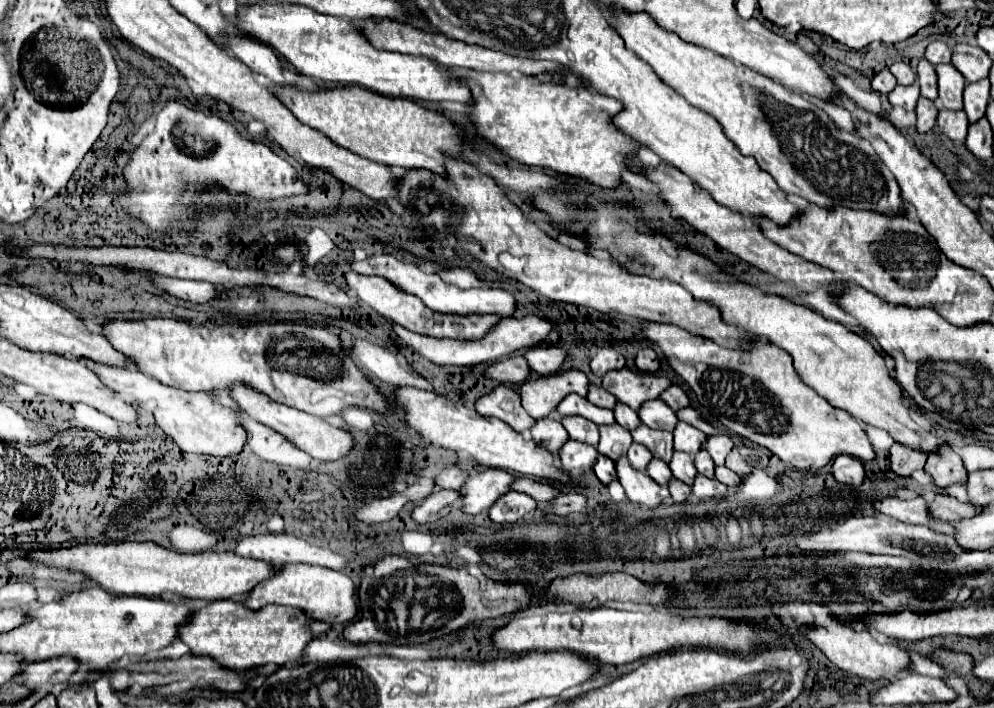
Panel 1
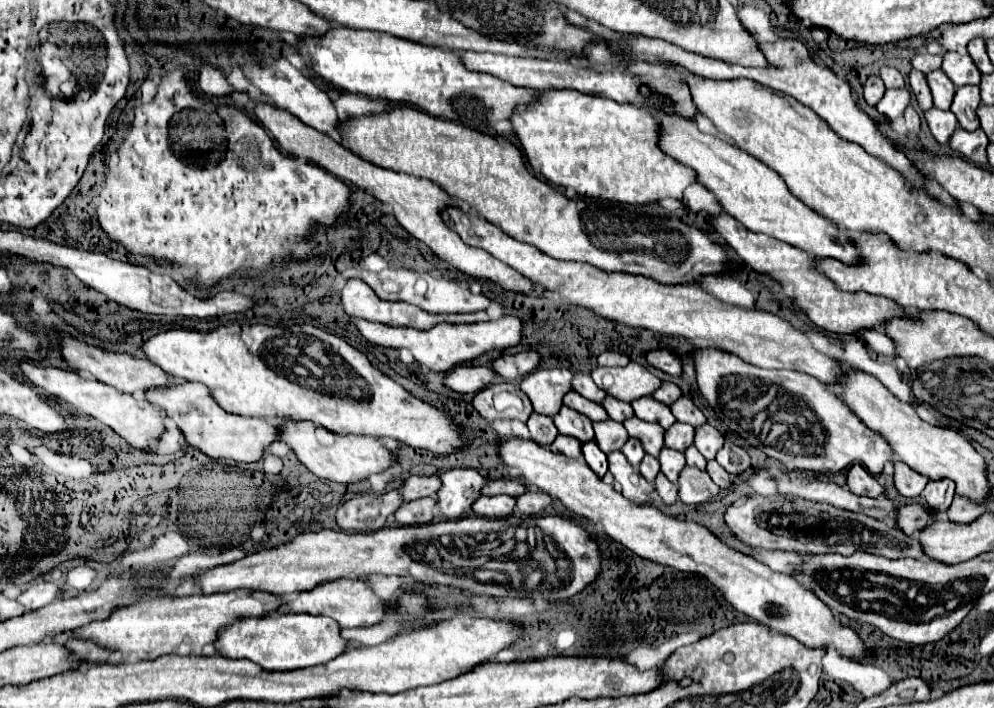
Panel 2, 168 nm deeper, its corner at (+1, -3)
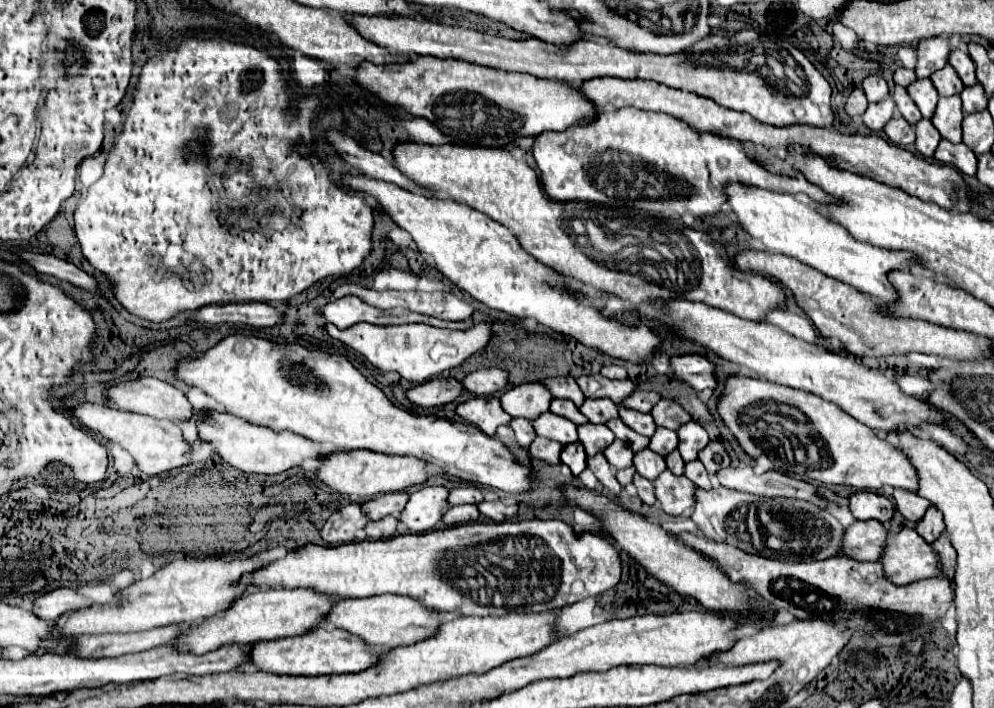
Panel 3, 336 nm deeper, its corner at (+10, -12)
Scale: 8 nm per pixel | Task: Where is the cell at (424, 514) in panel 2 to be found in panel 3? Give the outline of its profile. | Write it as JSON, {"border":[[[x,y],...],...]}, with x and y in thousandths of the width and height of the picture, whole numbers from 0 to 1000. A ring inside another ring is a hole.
{"border":[[[386,730],[382,736],[374,736],[368,742],[368,756],[370,761],[390,761],[390,758],[396,758],[400,753],[400,736],[398,730]]]}

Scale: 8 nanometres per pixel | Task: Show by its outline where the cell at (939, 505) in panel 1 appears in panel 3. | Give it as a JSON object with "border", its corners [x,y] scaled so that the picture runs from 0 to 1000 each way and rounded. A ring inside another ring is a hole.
{"border":[[[861,736],[851,744],[847,758],[847,784],[861,792],[883,792],[889,778],[893,747],[883,736]]]}

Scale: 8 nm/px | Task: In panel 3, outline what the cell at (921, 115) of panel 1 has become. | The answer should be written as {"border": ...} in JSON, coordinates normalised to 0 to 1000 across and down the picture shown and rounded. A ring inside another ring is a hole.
{"border":[[[905,162],[897,165],[897,168],[891,174],[889,188],[891,188],[891,194],[893,194],[899,205],[903,205],[903,208],[911,208],[911,205],[920,202],[920,179],[918,179],[913,171],[909,171]]]}

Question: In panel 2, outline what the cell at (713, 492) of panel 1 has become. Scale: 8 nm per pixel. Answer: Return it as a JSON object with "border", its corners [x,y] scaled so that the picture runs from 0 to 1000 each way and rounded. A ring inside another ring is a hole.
{"border":[[[689,661],[683,672],[683,706],[695,715],[713,709],[725,695],[725,689],[715,678],[715,672],[701,661]]]}

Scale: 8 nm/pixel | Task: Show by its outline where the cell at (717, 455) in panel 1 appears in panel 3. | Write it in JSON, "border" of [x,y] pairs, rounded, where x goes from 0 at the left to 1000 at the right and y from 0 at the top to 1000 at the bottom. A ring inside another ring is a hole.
{"border":[[[692,595],[680,612],[682,612],[682,637],[688,651],[698,651],[702,645],[702,637],[712,629],[710,606],[700,595]]]}

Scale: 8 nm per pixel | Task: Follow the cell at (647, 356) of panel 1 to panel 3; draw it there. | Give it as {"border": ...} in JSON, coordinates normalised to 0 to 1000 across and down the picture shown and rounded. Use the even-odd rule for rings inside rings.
{"border":[[[682,501],[674,507],[674,524],[696,549],[720,549],[720,516],[706,501]]]}

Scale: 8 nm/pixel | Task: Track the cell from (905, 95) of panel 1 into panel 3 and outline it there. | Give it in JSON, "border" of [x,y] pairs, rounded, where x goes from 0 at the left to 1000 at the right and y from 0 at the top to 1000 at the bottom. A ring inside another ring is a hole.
{"border":[[[891,137],[891,140],[883,143],[883,145],[873,148],[873,154],[871,154],[869,162],[867,162],[867,171],[869,171],[869,177],[871,177],[875,185],[885,188],[885,185],[889,182],[889,177],[897,168],[899,157],[901,157],[899,140],[897,140],[897,137]]]}

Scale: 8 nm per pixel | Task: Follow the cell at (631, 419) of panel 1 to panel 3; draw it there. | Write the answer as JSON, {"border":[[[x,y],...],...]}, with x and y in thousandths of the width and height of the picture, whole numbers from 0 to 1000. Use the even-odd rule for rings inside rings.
{"border":[[[590,564],[581,578],[594,597],[610,597],[622,589],[622,572],[614,564]]]}

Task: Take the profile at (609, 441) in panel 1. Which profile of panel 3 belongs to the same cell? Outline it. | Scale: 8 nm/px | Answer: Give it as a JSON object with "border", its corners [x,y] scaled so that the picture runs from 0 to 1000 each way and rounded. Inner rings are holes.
{"border":[[[590,597],[590,600],[581,600],[581,623],[588,629],[590,643],[596,645],[596,643],[608,637],[610,629],[614,629],[618,623],[618,612],[610,600]]]}

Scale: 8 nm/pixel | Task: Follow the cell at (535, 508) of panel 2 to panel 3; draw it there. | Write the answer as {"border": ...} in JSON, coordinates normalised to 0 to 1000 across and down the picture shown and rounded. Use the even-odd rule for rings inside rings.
{"border":[[[485,708],[481,713],[483,727],[495,733],[495,736],[511,736],[519,730],[521,716],[519,713],[505,713],[503,708]]]}

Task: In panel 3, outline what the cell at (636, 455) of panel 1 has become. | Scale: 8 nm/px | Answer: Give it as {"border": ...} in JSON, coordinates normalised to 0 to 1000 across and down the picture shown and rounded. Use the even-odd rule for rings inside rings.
{"border":[[[620,620],[616,629],[610,631],[608,645],[612,648],[612,654],[614,654],[618,662],[630,662],[630,660],[636,660],[636,645],[638,645],[638,640],[636,640],[636,634],[634,634],[628,623]]]}

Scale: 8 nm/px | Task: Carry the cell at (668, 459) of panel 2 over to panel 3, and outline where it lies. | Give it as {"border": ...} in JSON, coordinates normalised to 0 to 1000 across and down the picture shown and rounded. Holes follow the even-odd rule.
{"border":[[[646,634],[646,637],[642,637],[642,640],[638,643],[638,662],[640,662],[646,674],[658,679],[658,674],[662,674],[662,671],[670,662],[670,651],[668,651],[666,643],[656,640],[654,634]]]}

